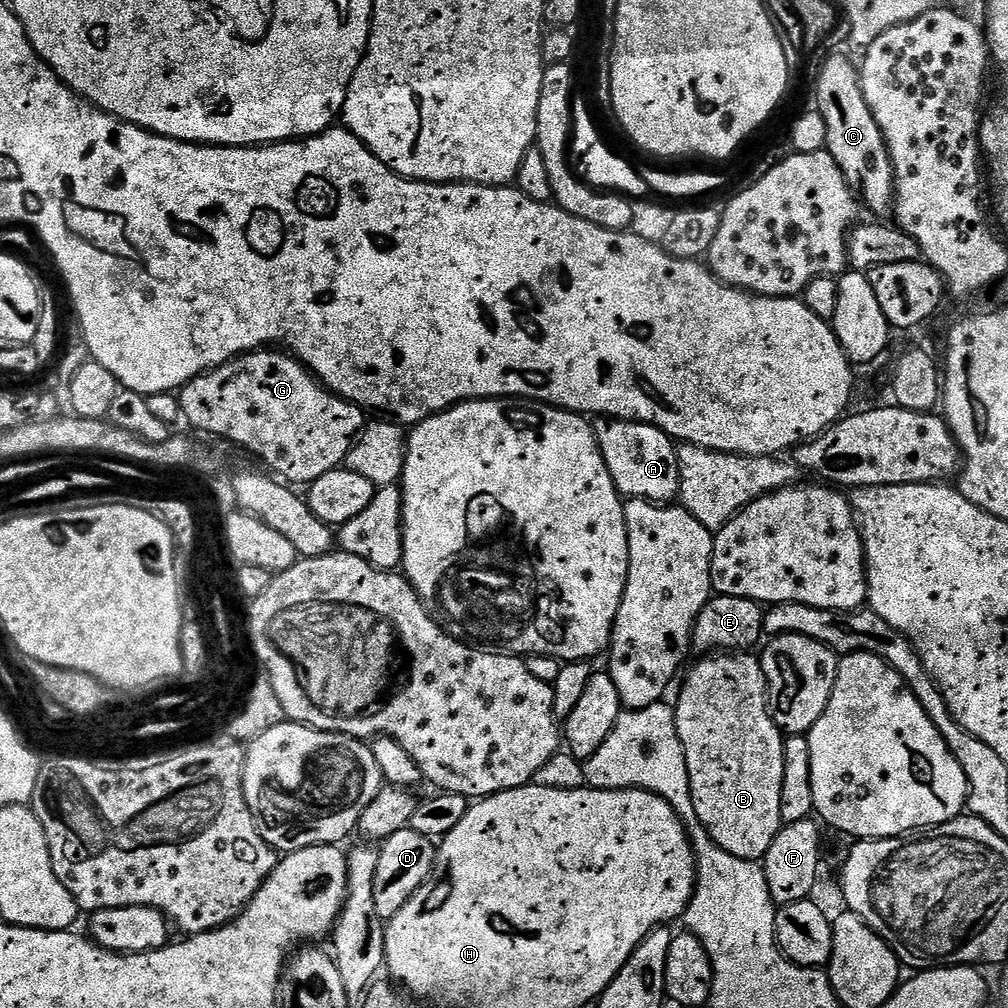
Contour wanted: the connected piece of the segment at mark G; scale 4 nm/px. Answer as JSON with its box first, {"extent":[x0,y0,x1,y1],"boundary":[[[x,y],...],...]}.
{"extent":[179,350,365,486],"boundary":[[[257,350],[213,368],[179,389],[180,411],[200,432],[221,436],[240,448],[260,456],[269,473],[292,486],[313,484],[322,474],[341,467],[352,443],[364,430],[365,409],[329,392],[295,356],[284,350]]]}

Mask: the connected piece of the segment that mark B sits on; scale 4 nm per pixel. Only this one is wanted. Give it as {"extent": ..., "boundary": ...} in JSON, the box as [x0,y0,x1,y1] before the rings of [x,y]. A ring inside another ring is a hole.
{"extent":[674,650,785,861],"boundary":[[[740,650],[735,654],[708,654],[693,666],[680,688],[680,697],[674,700],[676,709],[676,725],[678,726],[678,738],[682,738],[682,746],[686,750],[686,766],[690,774],[690,794],[694,798],[694,810],[706,826],[710,838],[726,854],[734,854],[734,858],[743,860],[763,861],[766,850],[770,850],[770,842],[780,833],[782,827],[782,766],[784,765],[785,733],[774,722],[772,713],[768,710],[768,683],[764,677],[764,671],[760,665],[759,655],[749,654]]]}

